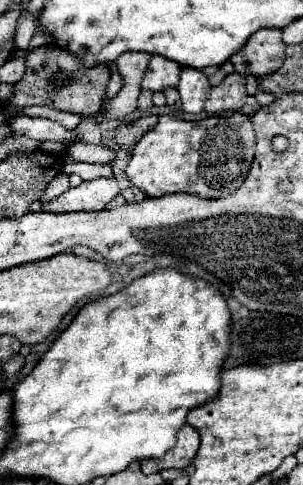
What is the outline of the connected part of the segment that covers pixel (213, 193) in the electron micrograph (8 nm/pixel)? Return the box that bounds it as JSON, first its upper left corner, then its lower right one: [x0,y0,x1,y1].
[125,111,255,199]

